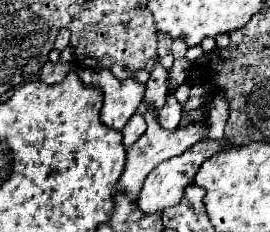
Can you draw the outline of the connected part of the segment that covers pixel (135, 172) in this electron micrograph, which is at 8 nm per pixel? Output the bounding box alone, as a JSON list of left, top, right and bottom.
[118,102,208,200]

